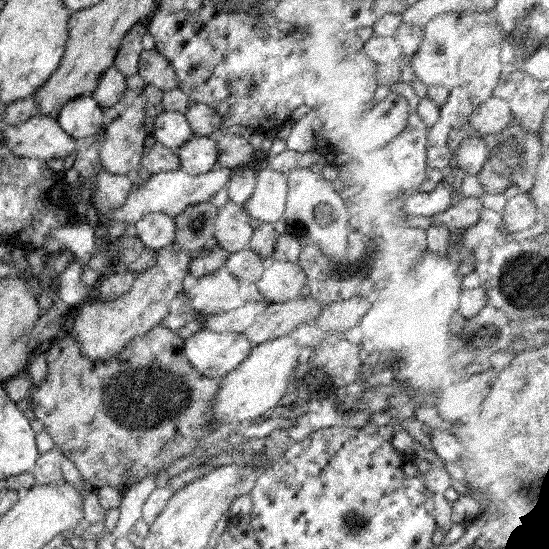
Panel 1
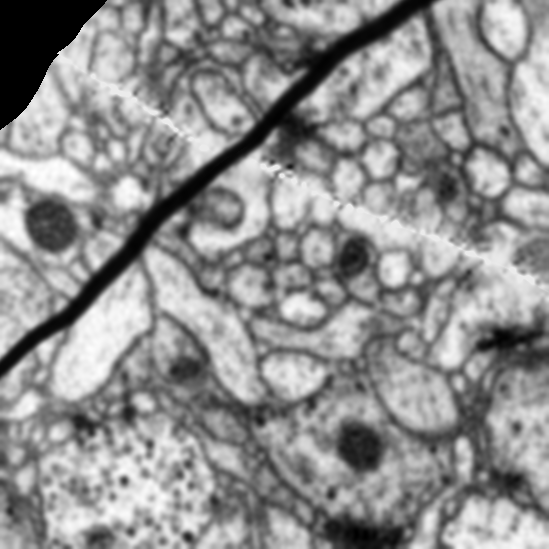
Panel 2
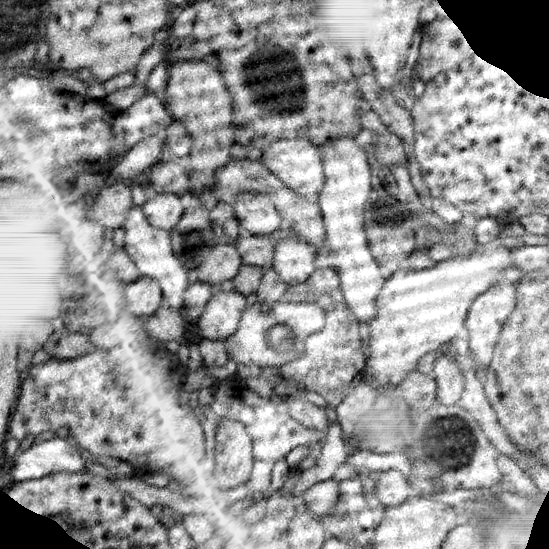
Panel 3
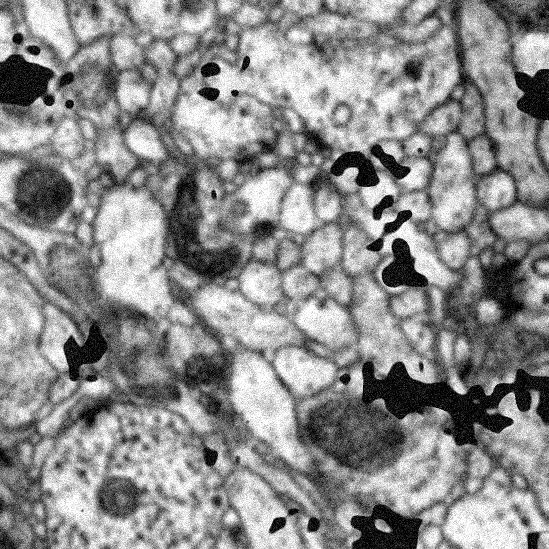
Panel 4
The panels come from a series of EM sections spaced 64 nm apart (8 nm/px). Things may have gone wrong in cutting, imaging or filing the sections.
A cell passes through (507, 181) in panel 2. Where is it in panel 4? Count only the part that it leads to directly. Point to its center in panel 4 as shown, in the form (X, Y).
(497, 192)

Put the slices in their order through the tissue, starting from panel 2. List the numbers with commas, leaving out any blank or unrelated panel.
2, 3, 1, 4

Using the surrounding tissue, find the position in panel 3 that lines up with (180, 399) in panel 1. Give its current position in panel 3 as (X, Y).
(300, 107)

